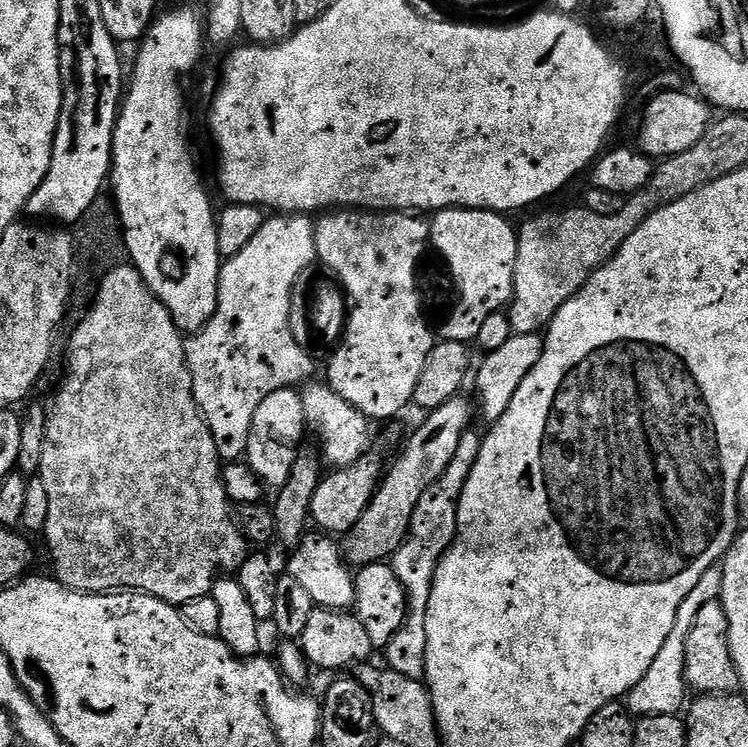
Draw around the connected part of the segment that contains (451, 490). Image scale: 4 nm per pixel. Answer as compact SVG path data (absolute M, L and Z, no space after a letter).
M475 430L464 432L462 442L458 442L458 450L454 450L454 458L450 458L450 466L446 466L442 478L433 482L426 490L426 494L422 494L422 498L418 498L418 506L414 510L414 518L410 522L407 537L400 541L399 550L392 553L390 557L394 574L398 574L398 582L402 582L408 595L408 617L405 618L404 625L398 630L398 634L394 634L394 638L390 638L390 642L382 650L382 656L388 659L385 660L387 667L393 668L398 674L406 674L406 678L424 680L424 671L426 670L426 610L430 606L430 590L434 590L434 574L438 570L440 560L456 541L458 508L462 498L462 490L470 478L470 470L474 470L474 462L478 462L481 439L481 433L478 434Z

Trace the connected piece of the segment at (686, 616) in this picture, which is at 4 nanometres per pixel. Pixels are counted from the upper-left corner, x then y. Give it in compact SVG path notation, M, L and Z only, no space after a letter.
M715 564L710 566L710 570L706 570L706 574L702 574L702 578L698 578L694 590L690 590L690 594L686 594L682 606L678 606L674 626L670 629L670 634L666 637L666 642L662 645L658 658L654 658L650 670L646 670L646 678L642 678L642 682L638 682L638 686L634 686L634 690L628 692L626 707L633 717L657 716L658 714L675 716L681 711L680 707L682 707L681 709L685 707L684 695L689 695L690 692L688 685L684 682L686 638L690 634L690 626L694 626L694 618L698 618L698 613L702 611L702 606L706 606L706 602L719 600L721 590L722 567L720 564Z

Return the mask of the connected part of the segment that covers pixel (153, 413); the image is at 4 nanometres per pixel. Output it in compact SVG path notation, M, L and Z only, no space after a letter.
M121 266L111 268L105 273L103 279L99 281L99 288L95 291L94 299L91 307L83 313L84 321L77 326L72 332L72 341L68 344L68 365L64 368L64 381L60 384L60 389L56 392L56 401L52 404L52 412L47 413L48 427L44 429L44 461L40 467L38 478L42 482L46 482L46 494L50 494L50 518L46 521L46 526L42 533L43 539L48 539L48 552L52 555L52 564L56 567L54 571L55 579L59 580L68 588L72 588L75 592L91 592L93 594L107 594L113 590L131 590L133 592L144 592L148 596L153 596L159 600L166 601L167 604L175 604L183 606L191 602L194 598L202 598L211 593L212 587L216 580L221 579L222 574L235 573L242 566L242 562L250 554L250 541L245 535L241 521L232 517L234 505L226 494L226 486L222 475L222 461L218 450L216 449L216 439L210 430L210 426L204 420L204 416L200 413L200 407L196 404L194 398L194 390L192 389L192 379L190 378L190 370L186 362L186 354L184 353L185 337L182 335L176 323L170 318L170 310L166 310L166 306L155 296L146 286L146 282L142 278L142 274L137 268L131 266Z

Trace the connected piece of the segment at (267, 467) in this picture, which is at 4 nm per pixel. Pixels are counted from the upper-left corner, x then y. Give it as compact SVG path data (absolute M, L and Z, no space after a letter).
M295 387L276 390L254 412L244 456L269 489L279 490L288 483L290 471L301 453L300 446L307 430L304 398Z

